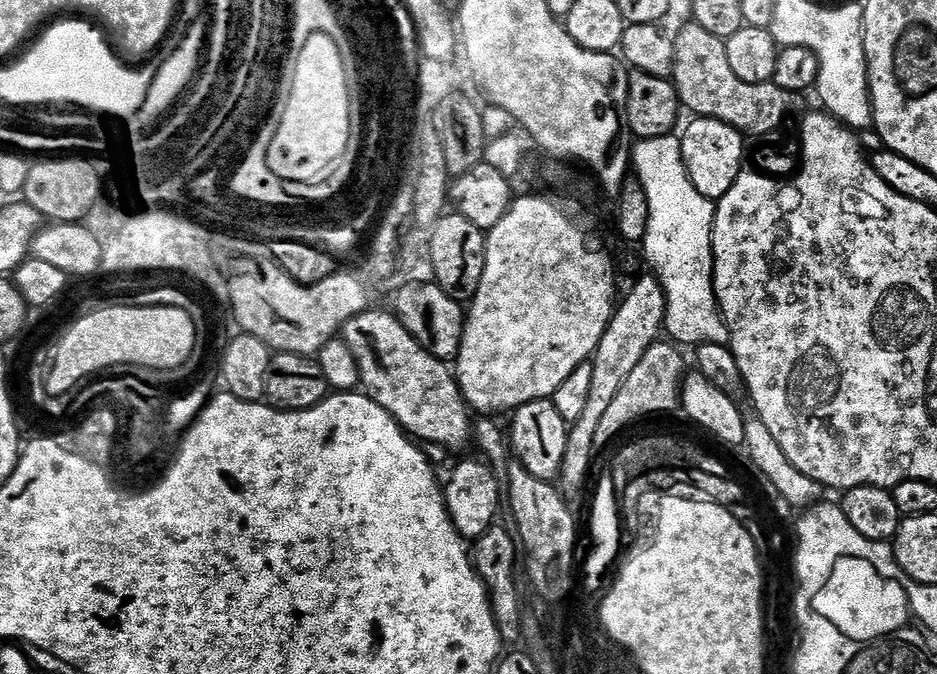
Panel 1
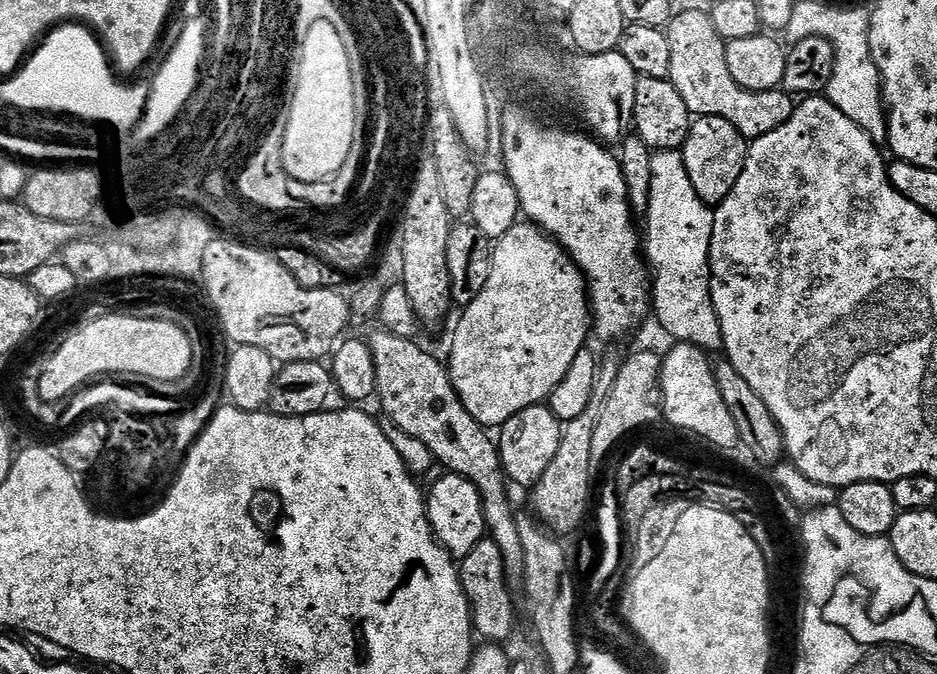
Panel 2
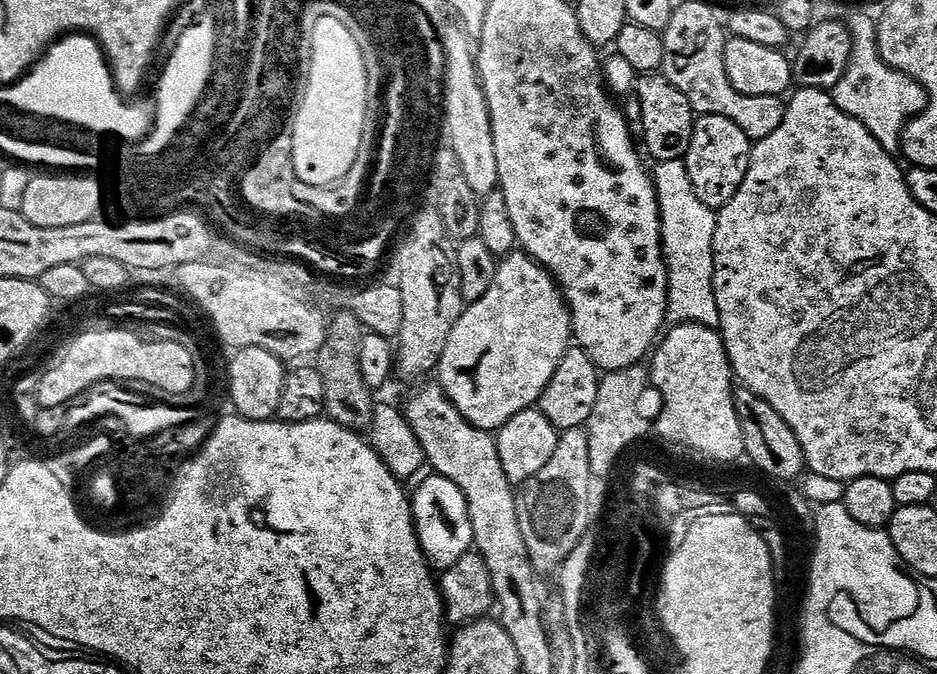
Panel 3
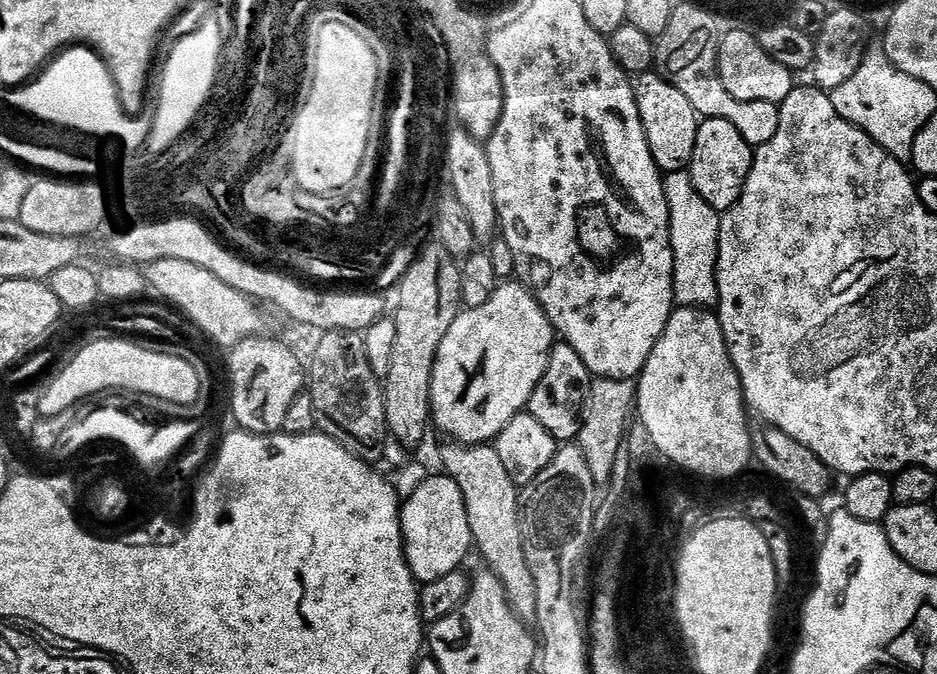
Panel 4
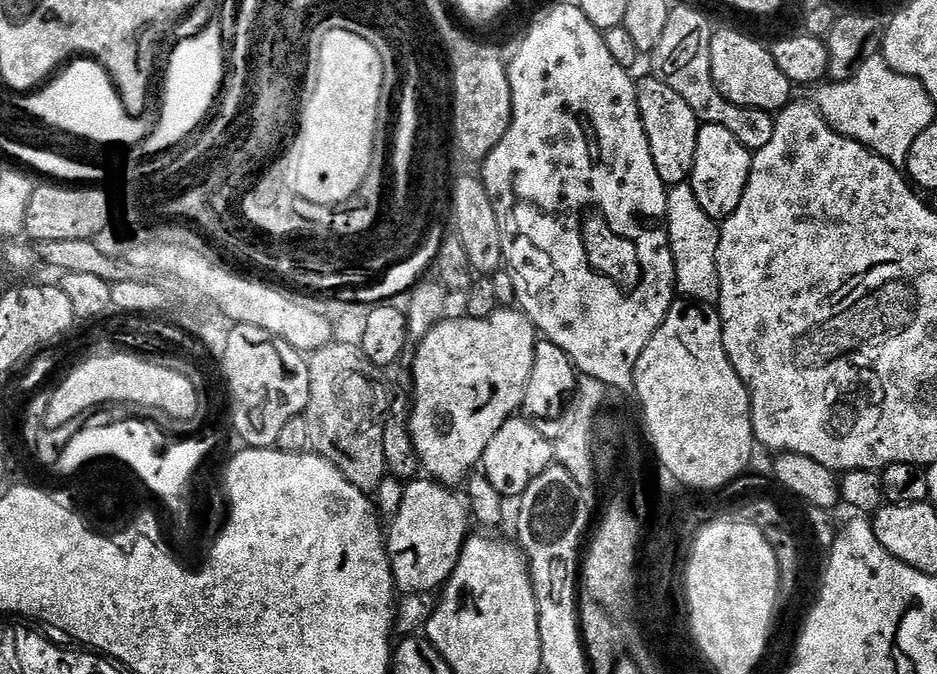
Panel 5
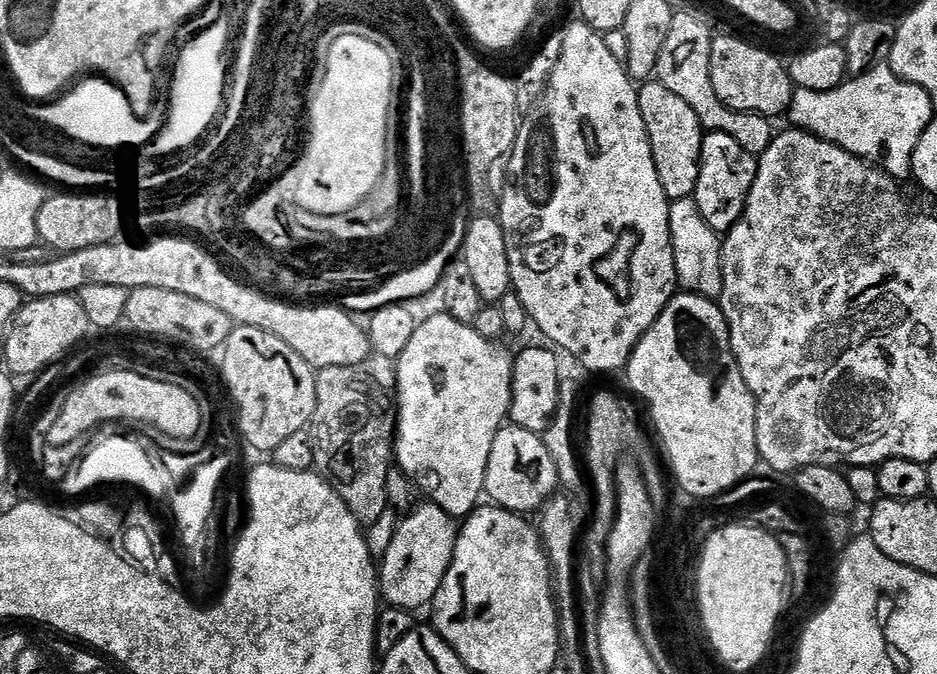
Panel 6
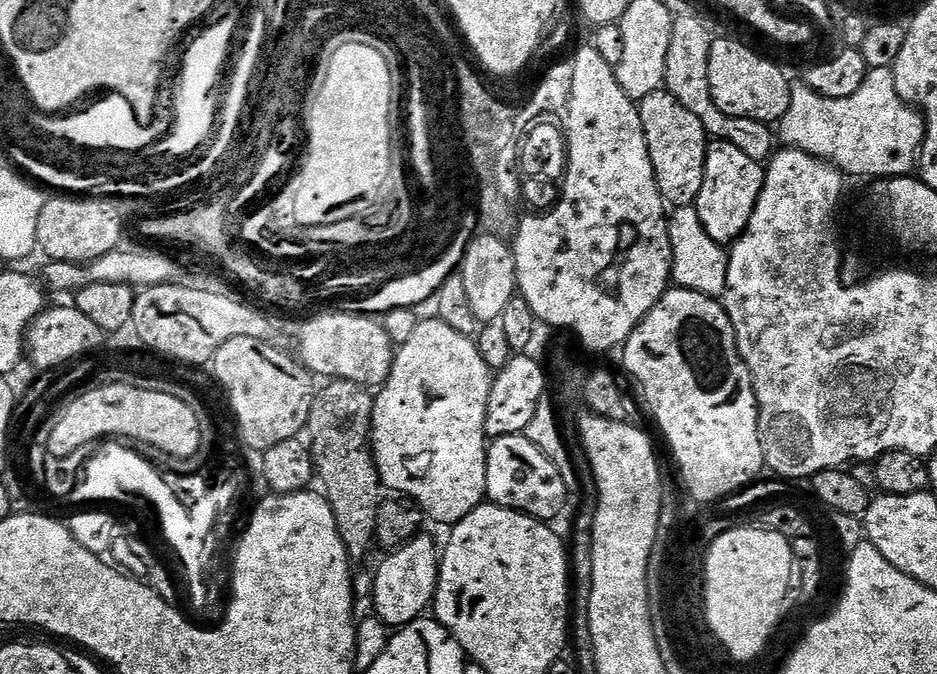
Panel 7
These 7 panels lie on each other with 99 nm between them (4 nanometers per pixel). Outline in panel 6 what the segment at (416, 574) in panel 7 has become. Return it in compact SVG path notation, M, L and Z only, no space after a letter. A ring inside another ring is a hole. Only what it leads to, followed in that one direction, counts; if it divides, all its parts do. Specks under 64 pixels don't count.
M431 502L417 505L411 514L405 515L396 532L393 534L384 554L384 562L378 568L378 583L383 601L394 608L417 611L425 605L427 607L441 588L442 579L453 560L454 546L458 535L458 526L455 519L441 507Z

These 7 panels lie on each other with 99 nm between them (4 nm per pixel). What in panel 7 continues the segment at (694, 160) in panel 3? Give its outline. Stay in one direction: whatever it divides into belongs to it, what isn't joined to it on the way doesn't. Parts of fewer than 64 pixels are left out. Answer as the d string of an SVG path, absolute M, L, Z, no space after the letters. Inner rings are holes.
M712 140L709 143L706 174L694 207L706 234L710 234L714 242L731 246L747 230L750 214L754 214L754 206L758 206L758 198L762 194L764 170L765 165L761 161L742 154L742 150L738 150L738 146L730 146L730 142Z

